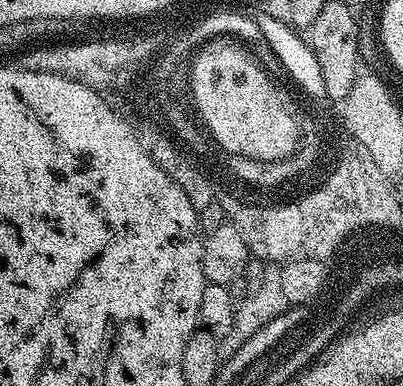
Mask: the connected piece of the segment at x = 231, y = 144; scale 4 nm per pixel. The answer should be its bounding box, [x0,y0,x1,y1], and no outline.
[191,39,293,159]

